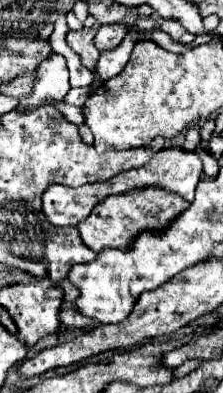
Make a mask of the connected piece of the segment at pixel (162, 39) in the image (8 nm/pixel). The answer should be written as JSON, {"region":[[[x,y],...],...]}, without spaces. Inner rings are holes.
{"region":[[[160,30],[152,31],[150,35],[154,42],[157,43],[159,46],[176,54],[185,53],[189,49],[198,46],[191,45],[191,43],[183,44],[179,41],[175,41],[167,33]]]}

